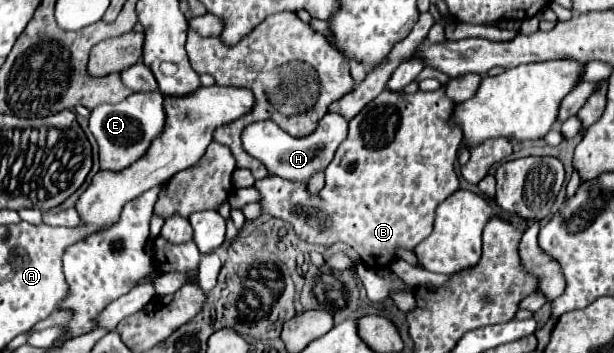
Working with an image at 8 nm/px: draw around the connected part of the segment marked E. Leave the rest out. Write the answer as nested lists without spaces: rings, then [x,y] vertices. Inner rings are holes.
[[[161,92],[131,94],[117,104],[97,106],[89,116],[89,130],[99,144],[101,170],[121,170],[139,160],[149,148],[153,136],[161,134],[163,122],[165,122],[165,112],[163,112]]]

